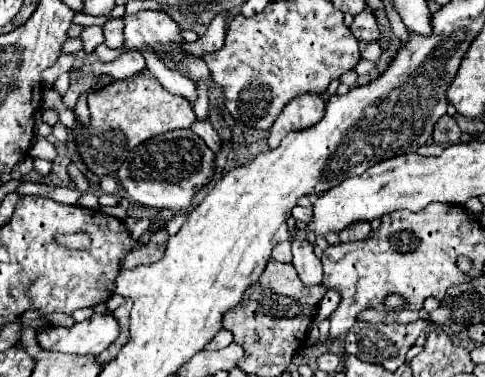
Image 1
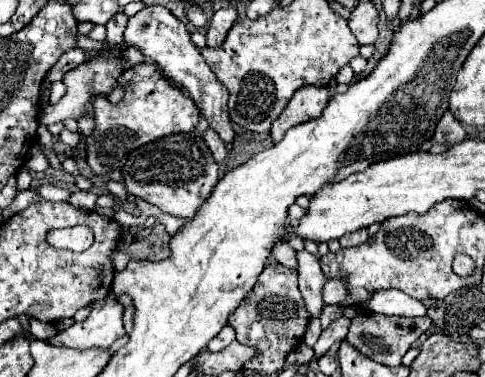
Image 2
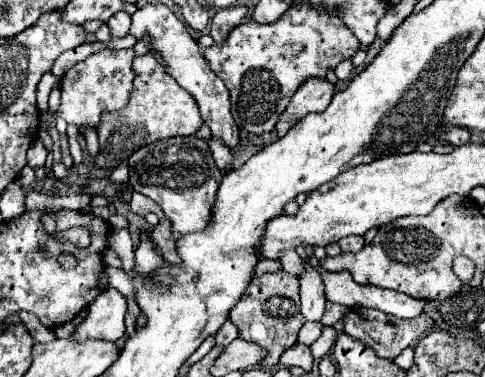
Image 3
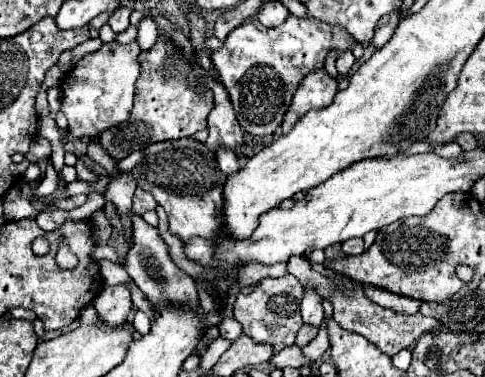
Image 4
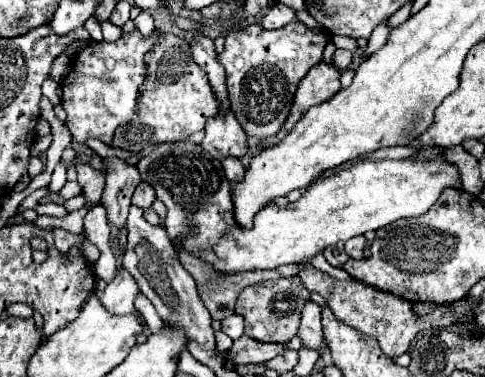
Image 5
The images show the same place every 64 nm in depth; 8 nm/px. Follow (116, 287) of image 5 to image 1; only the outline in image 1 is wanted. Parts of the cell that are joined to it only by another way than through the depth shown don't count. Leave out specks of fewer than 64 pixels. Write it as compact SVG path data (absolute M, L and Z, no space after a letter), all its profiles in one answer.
M106 314L78 322L66 332L64 326L48 326L36 332L36 340L44 350L84 356L84 354L100 354L116 340L118 334L120 326L116 318Z

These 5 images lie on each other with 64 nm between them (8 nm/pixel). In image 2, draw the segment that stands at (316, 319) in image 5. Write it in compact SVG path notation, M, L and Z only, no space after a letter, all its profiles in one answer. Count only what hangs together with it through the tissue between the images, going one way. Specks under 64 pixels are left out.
M298 250L296 260L298 260L296 272L298 272L298 282L300 282L300 292L304 294L306 308L312 318L318 318L322 312L322 286L326 282L320 270L320 262L308 250Z

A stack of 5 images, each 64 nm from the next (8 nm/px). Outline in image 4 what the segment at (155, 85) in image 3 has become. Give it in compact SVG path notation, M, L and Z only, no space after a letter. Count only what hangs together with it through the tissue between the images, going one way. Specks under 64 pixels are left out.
M158 36L156 44L140 54L140 64L142 72L140 80L136 80L136 96L130 118L100 136L100 144L106 154L118 162L134 150L150 146L150 142L176 140L204 130L206 116L212 110L212 96L208 96L208 92L198 94L184 84L184 72L188 70L188 66L184 64L184 60L180 60L180 54L164 36Z

